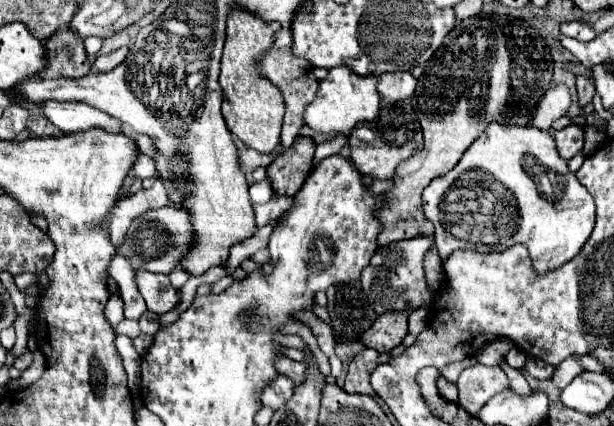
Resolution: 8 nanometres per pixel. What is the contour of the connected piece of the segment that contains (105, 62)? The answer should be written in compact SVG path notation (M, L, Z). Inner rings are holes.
M123 46L123 48L119 48L119 50L111 52L111 54L97 56L97 58L93 60L93 70L97 70L97 72L107 72L107 70L113 70L117 64L121 64L121 60L125 58L125 54L127 54L127 48Z

